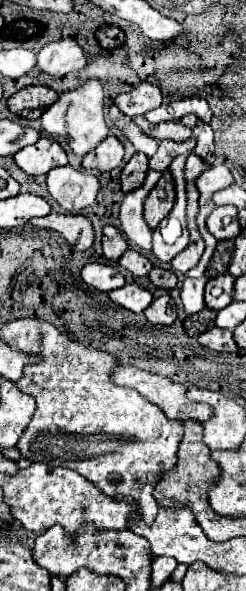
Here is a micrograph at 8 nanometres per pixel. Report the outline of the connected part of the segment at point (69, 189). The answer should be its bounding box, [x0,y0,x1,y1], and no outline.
[48,165,100,213]

